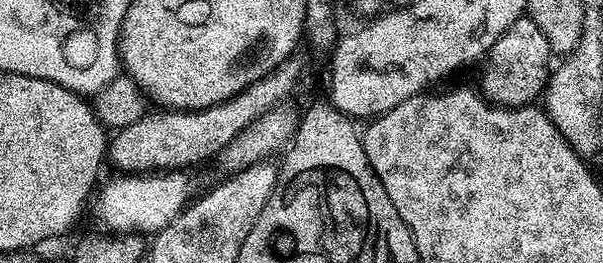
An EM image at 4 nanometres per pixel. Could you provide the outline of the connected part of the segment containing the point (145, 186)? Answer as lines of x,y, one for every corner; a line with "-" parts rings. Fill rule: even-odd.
169,170
167,172
149,172
146,174
121,173
120,178
112,178
100,190
100,218
109,226
109,231
119,232
121,235
133,233
139,236
155,236
165,230
188,205
192,194
192,182
185,175
185,171

